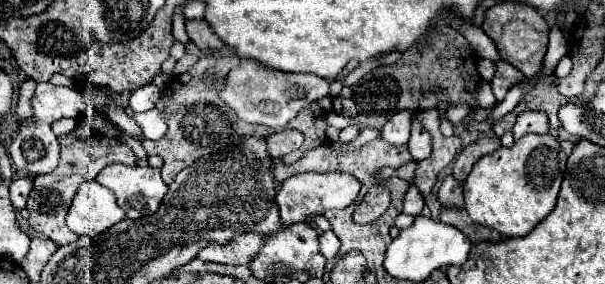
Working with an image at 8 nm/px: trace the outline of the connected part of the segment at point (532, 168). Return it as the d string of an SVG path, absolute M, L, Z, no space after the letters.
M524 135L518 139L510 149L500 147L498 151L482 157L470 171L470 175L464 181L464 203L468 215L494 231L498 231L502 237L524 237L528 235L556 205L562 175L566 171L566 155L562 153L556 137L552 135Z

